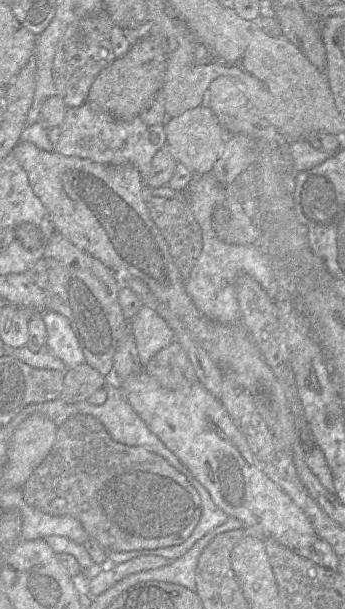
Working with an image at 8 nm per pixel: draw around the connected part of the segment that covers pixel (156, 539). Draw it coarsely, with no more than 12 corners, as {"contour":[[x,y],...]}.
{"contour":[[77,414],[22,487],[106,551],[183,543],[198,492]]}

